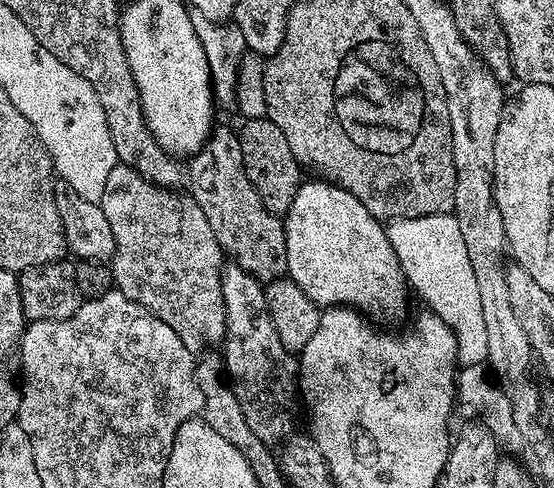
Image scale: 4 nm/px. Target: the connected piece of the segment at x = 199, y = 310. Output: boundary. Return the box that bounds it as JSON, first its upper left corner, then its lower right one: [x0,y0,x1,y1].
[100,164,226,352]

